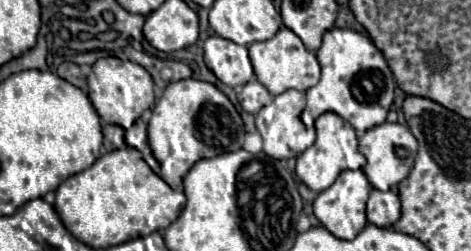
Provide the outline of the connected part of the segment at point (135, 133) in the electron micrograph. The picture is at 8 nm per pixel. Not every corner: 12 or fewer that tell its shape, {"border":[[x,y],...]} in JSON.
{"border":[[138,118],[126,130],[126,144],[144,150],[148,146],[146,122]]}

